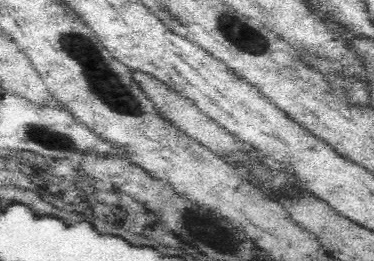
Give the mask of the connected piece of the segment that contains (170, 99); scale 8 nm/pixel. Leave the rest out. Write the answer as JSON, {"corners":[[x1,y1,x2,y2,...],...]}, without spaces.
{"corners":[[134,70,134,80,141,86,146,96,155,104,157,111,161,115,164,115,173,125,179,129,183,129,189,137,196,139,220,157,223,156,223,153,229,153,237,145,241,145,241,142,237,142,236,136,223,129,216,121,205,115,193,101,183,97,179,92,167,86,167,84,139,70]]}

